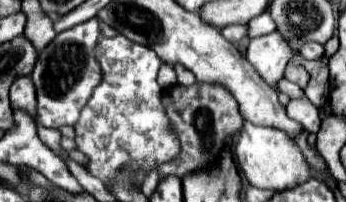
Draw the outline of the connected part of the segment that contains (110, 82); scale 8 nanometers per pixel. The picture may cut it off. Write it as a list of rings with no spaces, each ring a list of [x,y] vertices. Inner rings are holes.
[[[121,34],[103,38],[97,44],[97,60],[103,68],[103,82],[95,88],[75,124],[77,150],[89,158],[87,168],[101,182],[111,182],[115,172],[125,166],[135,172],[135,184],[139,186],[151,168],[173,160],[179,152],[179,140],[173,136],[161,104],[163,90],[157,84],[157,72],[163,62],[151,48],[135,44]]]

